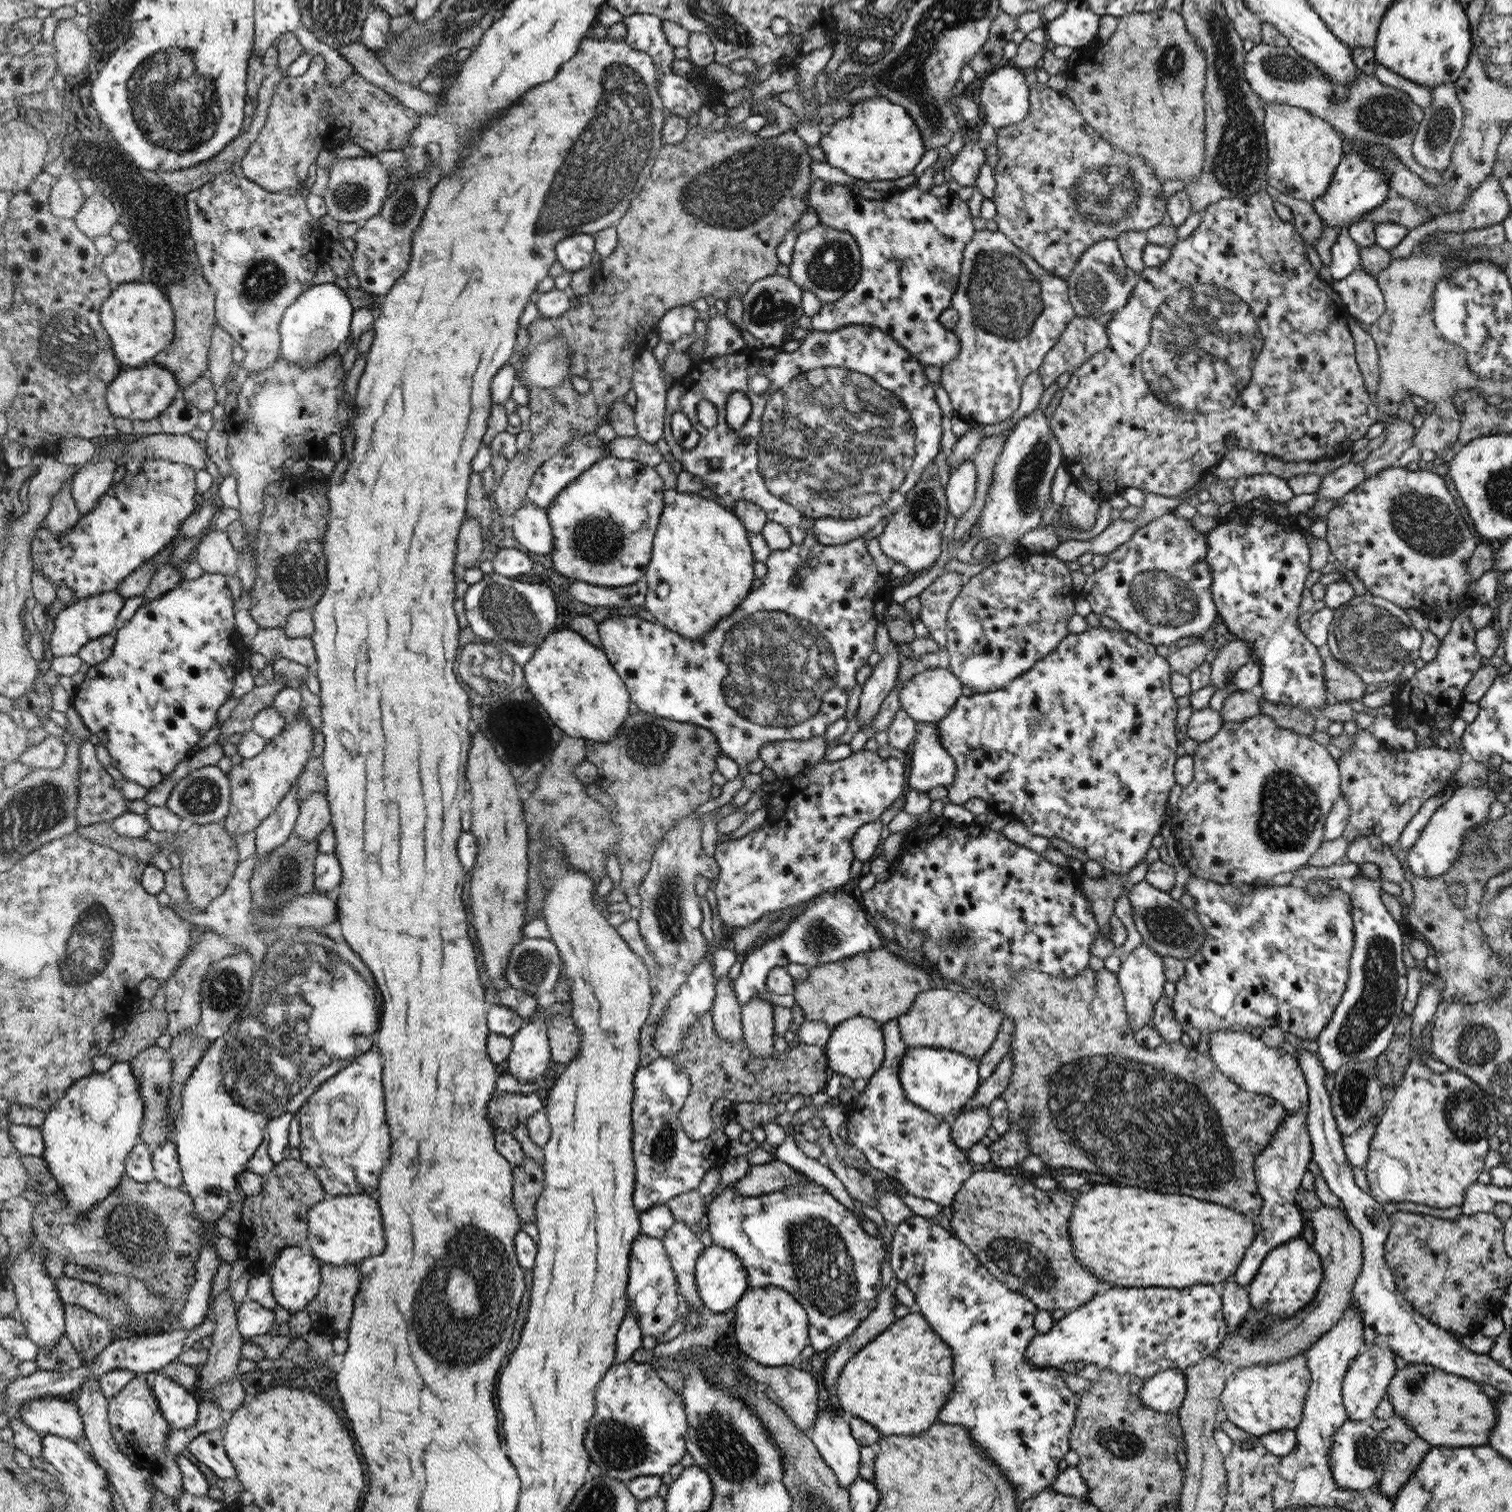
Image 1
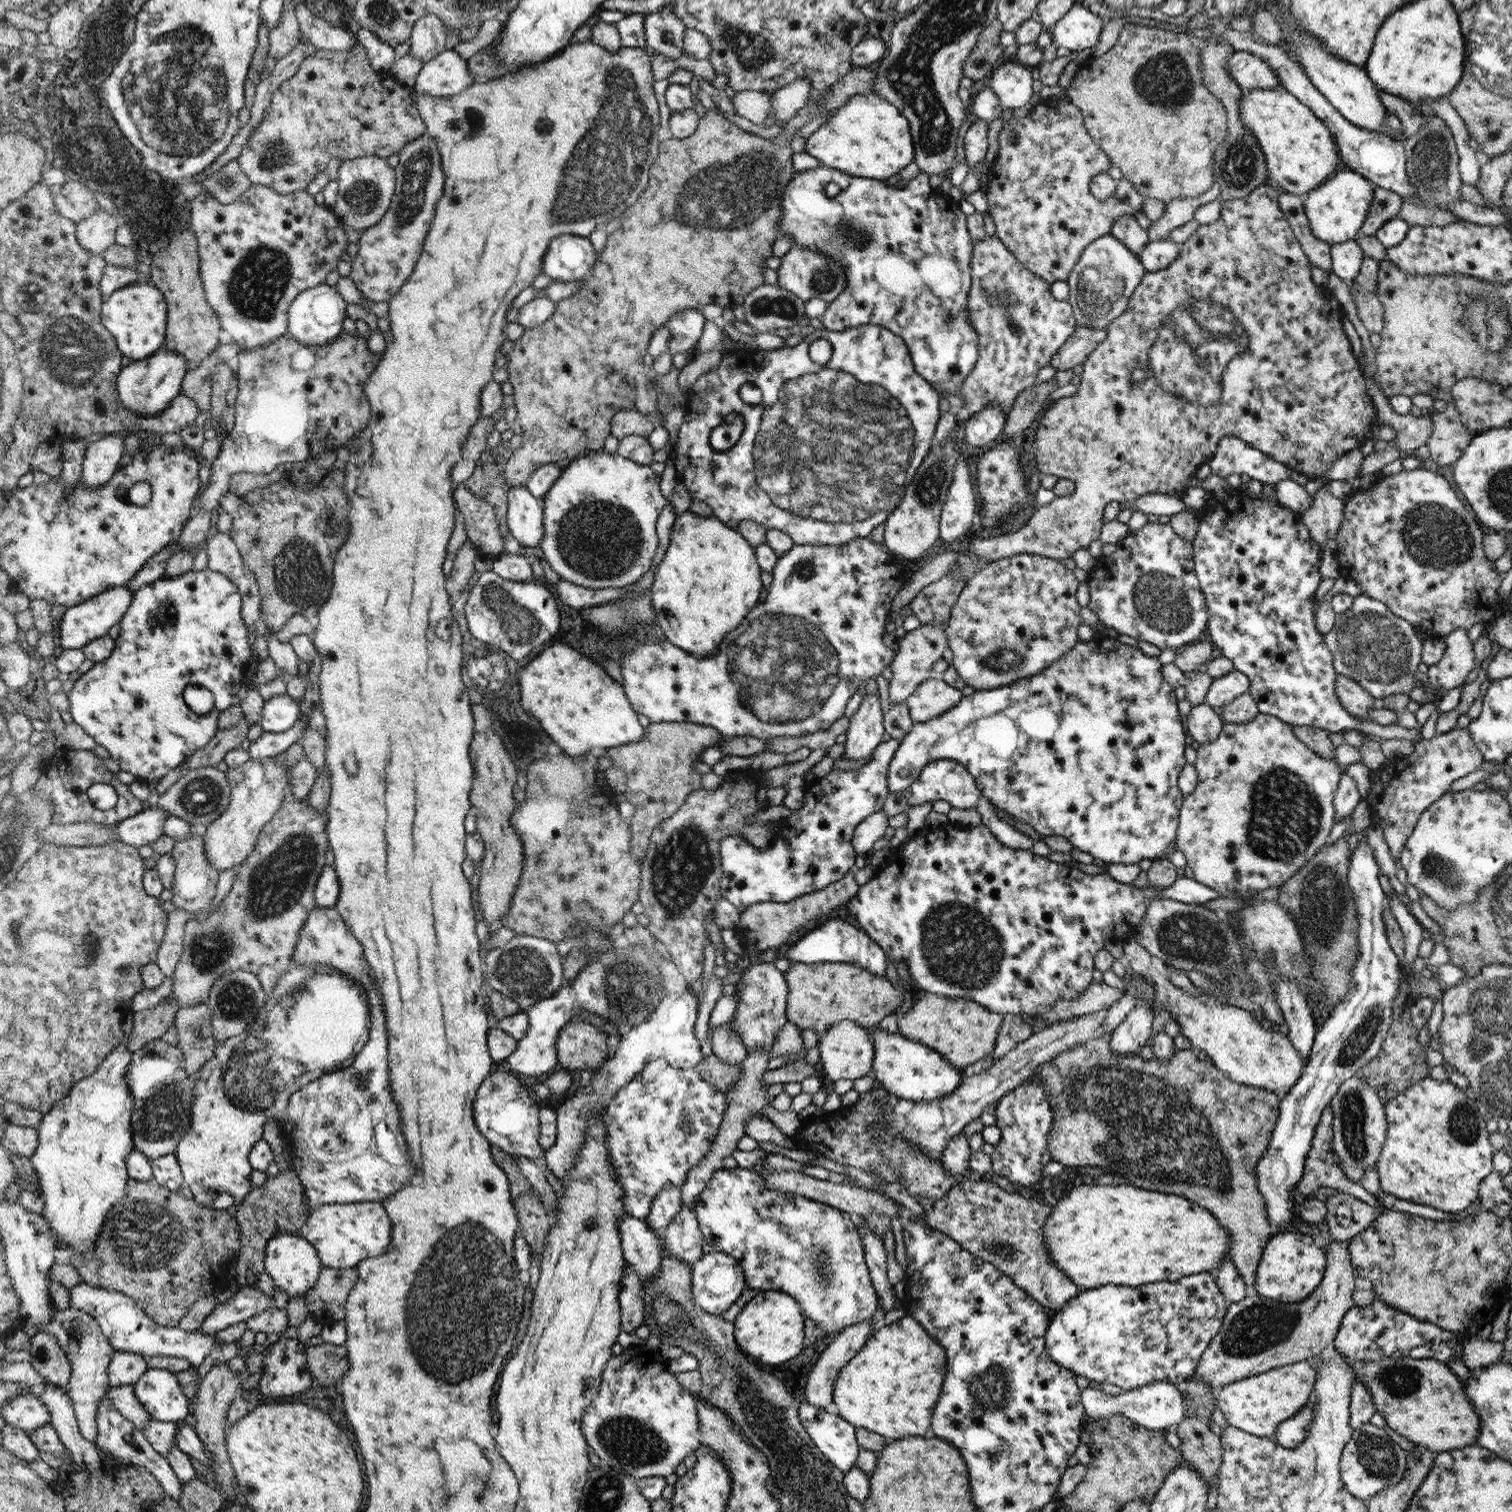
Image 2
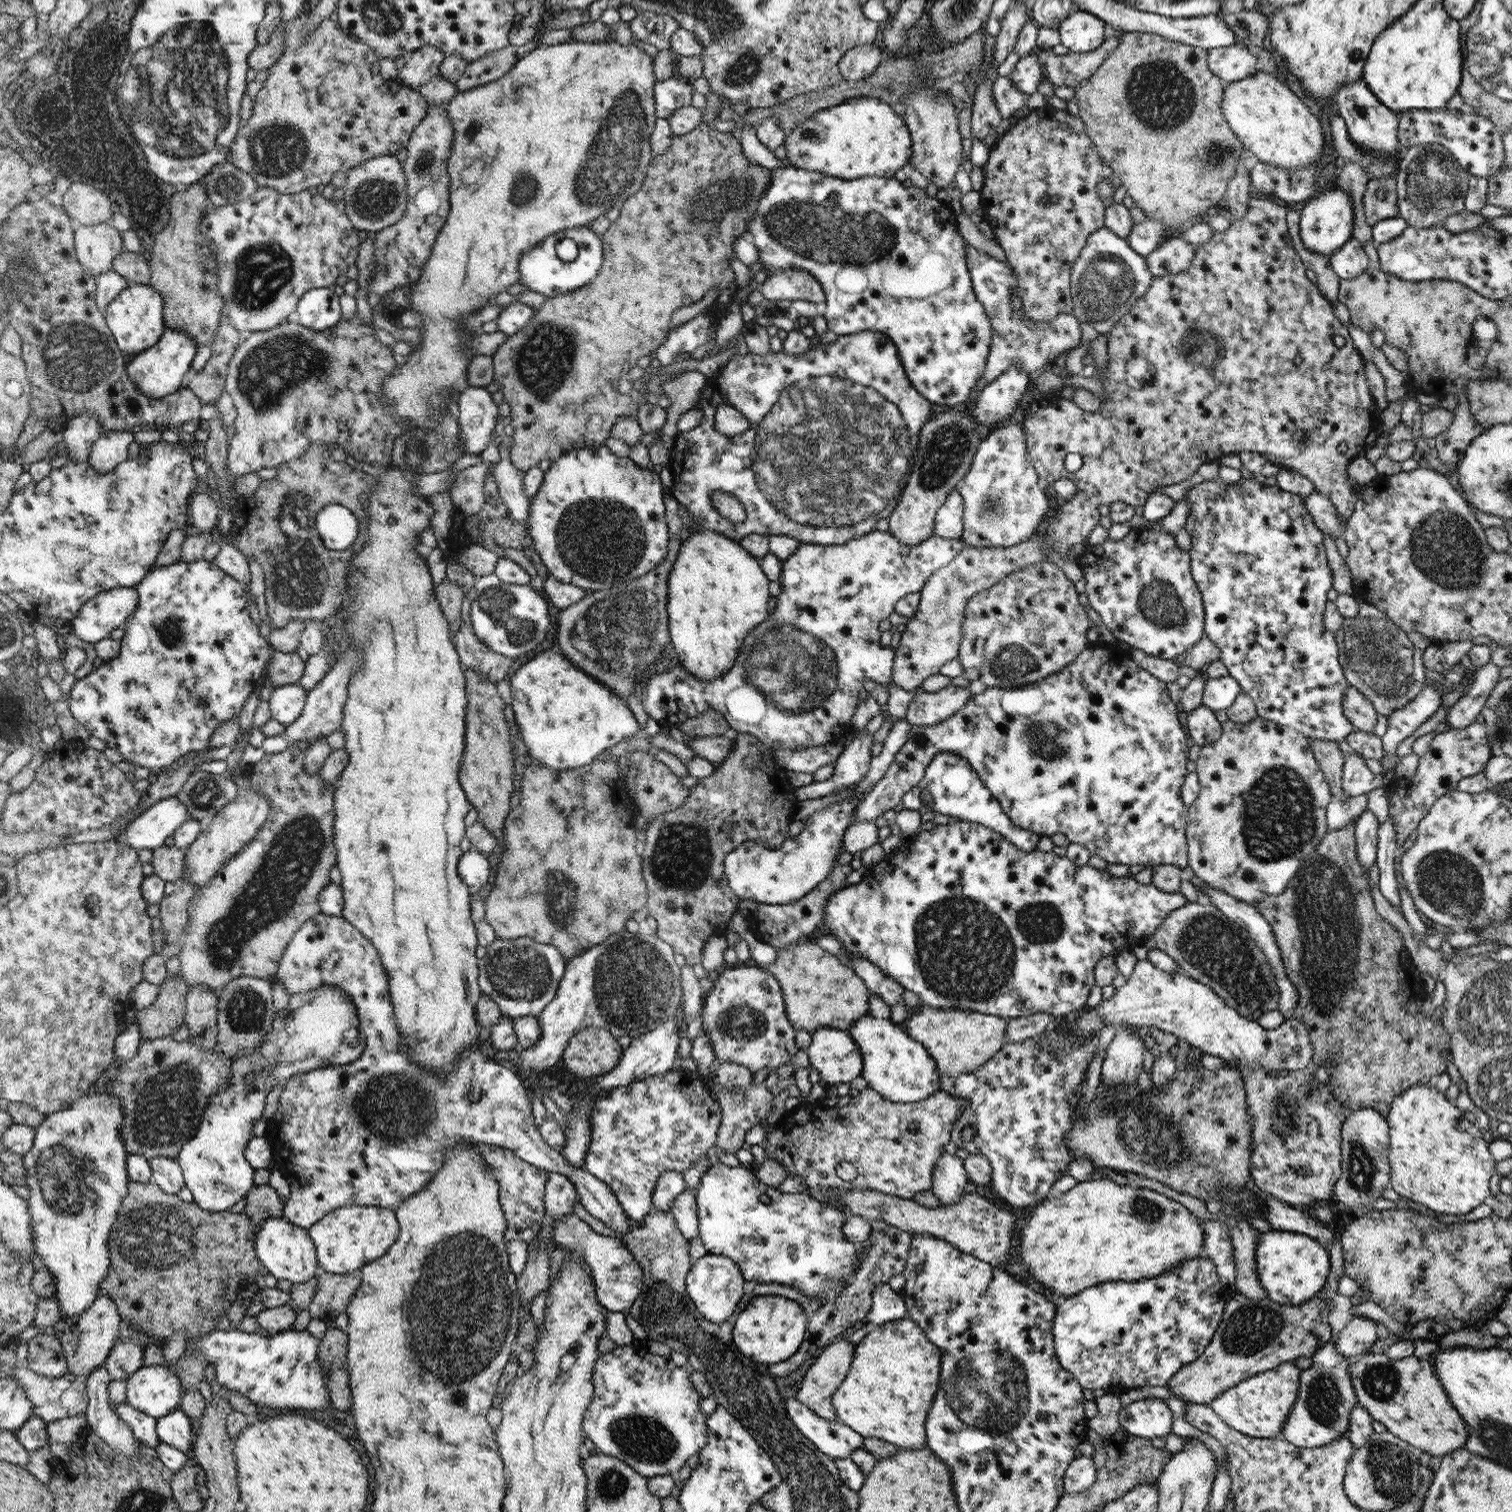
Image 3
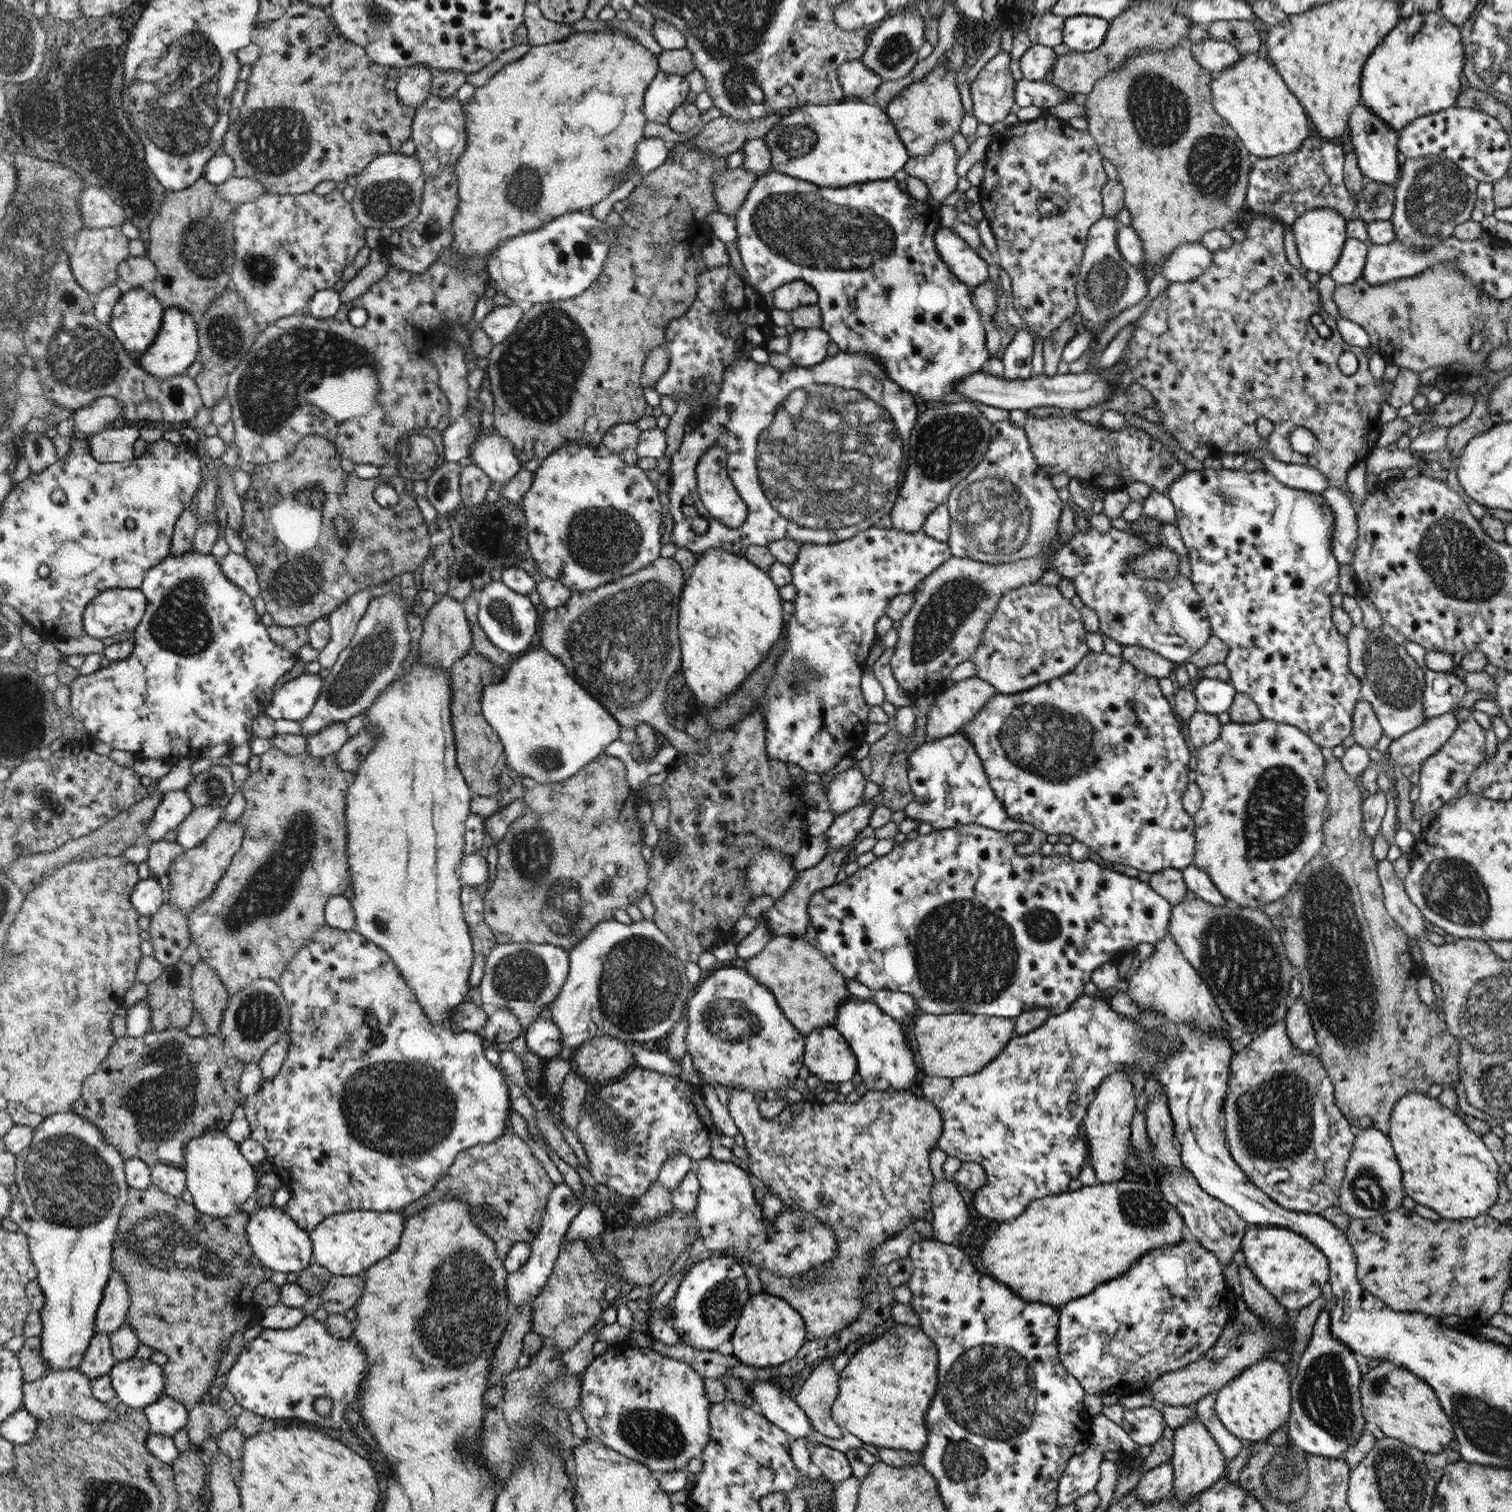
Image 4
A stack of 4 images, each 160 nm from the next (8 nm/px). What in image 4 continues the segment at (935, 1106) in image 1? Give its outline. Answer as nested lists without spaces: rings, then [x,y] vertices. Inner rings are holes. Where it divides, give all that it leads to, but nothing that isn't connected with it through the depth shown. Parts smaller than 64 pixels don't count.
[[[874,998],[846,999],[840,1004],[835,1028],[846,1038],[858,1062],[858,1073],[864,1086],[873,1091],[916,1092],[923,1070],[914,1063],[914,1054],[900,1029],[900,1021],[888,1016],[875,1003]]]

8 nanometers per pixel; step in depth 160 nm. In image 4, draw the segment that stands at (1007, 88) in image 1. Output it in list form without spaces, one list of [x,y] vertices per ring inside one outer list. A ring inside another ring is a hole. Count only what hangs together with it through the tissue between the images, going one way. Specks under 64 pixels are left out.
[[[1032,45],[1031,48],[1019,59],[1023,79],[1038,82],[1053,69],[1057,55],[1052,48]]]

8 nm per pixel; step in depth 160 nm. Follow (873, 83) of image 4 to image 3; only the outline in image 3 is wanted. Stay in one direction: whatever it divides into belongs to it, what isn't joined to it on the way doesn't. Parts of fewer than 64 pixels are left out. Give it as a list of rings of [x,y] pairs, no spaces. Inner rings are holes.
[[[874,44],[858,46],[840,60],[839,71],[843,80],[860,81],[872,76],[885,56],[882,57],[882,50]]]

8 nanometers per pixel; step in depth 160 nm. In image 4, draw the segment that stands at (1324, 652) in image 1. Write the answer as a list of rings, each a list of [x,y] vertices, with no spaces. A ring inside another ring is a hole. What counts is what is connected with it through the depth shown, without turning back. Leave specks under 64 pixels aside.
[[[1359,700],[1353,714],[1352,736],[1355,738],[1355,743],[1366,749],[1373,748],[1378,744],[1383,733],[1373,706],[1366,700]]]

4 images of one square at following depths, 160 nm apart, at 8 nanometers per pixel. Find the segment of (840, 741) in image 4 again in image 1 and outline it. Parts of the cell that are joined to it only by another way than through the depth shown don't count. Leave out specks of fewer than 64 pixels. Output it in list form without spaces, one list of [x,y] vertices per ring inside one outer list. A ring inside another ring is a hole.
[[[809,535],[803,544],[790,546],[786,550],[771,551],[765,565],[768,572],[762,579],[762,585],[756,589],[756,592],[751,592],[732,615],[728,615],[726,619],[717,623],[715,628],[710,633],[706,633],[702,639],[686,639],[660,622],[655,622],[653,619],[640,619],[634,615],[632,617],[631,615],[615,615],[598,623],[600,644],[603,644],[603,650],[607,653],[615,671],[626,682],[631,701],[638,706],[639,710],[660,718],[692,723],[711,729],[718,737],[722,752],[738,766],[748,766],[753,760],[759,758],[759,750],[764,743],[777,740],[808,740],[813,736],[821,736],[830,724],[844,717],[848,694],[856,686],[856,672],[868,662],[870,654],[876,650],[876,628],[886,618],[894,589],[894,586],[890,588],[890,578],[878,572],[863,539],[855,539],[840,545],[822,545]]]

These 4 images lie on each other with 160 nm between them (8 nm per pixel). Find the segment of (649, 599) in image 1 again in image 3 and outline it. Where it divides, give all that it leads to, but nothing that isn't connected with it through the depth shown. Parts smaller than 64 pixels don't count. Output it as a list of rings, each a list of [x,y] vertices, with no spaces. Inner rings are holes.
[[[714,531],[693,532],[680,544],[679,556],[668,575],[669,599],[667,602],[672,646],[681,665],[698,680],[708,682],[719,678],[735,666],[740,647],[748,633],[768,619],[770,608],[770,579],[762,572],[758,560],[732,538]]]

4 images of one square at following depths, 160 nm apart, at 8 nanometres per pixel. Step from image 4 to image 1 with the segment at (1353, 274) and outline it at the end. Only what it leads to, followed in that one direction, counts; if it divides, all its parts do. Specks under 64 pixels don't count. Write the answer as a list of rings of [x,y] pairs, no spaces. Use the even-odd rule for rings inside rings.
[[[1342,232],[1331,246],[1331,275],[1334,281],[1342,280],[1360,268],[1360,248],[1348,232]]]

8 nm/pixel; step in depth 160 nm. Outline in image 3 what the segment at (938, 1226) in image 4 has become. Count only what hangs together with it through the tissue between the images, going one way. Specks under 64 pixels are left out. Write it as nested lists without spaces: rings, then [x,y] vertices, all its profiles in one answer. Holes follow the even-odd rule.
[[[945,1152],[936,1164],[932,1183],[932,1192],[941,1202],[940,1205],[952,1205],[958,1202],[971,1187],[963,1160]]]

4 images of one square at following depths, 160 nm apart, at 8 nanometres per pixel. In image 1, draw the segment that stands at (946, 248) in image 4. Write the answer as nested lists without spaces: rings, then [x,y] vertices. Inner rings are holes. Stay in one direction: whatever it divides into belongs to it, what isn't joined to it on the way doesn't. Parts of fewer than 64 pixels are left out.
[[[984,229],[976,231],[965,247],[959,286],[951,306],[959,314],[953,331],[961,340],[961,354],[941,368],[941,386],[949,394],[956,415],[968,424],[996,424],[1008,420],[1019,407],[1025,378],[1039,370],[1047,352],[1059,342],[1060,335],[1077,316],[1066,278],[1047,272],[1005,233]]]

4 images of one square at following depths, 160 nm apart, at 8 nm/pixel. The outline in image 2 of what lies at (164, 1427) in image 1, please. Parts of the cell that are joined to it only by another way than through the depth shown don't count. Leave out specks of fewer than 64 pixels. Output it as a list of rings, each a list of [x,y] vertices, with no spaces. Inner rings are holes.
[[[127,1384],[110,1388],[108,1396],[116,1405],[116,1408],[129,1418],[134,1424],[137,1424],[144,1432],[149,1427],[153,1418],[151,1412],[142,1404],[142,1401],[136,1394],[136,1385]]]

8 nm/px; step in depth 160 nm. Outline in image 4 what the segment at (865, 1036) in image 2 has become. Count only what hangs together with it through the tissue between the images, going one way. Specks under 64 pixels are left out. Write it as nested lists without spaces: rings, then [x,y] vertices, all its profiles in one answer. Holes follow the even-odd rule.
[[[822,1027],[807,1034],[804,1064],[822,1083],[848,1082],[858,1072],[858,1062],[846,1038],[835,1027]]]

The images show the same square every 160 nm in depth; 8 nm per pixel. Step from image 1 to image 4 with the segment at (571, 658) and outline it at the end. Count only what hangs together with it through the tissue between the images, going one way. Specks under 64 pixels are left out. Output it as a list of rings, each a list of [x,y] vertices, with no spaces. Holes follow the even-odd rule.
[[[536,650],[536,652],[530,651],[530,654],[522,656],[520,660],[516,660],[510,670],[508,670],[508,676],[504,676],[502,682],[496,682],[496,684],[487,684],[486,690],[482,696],[482,709],[486,715],[486,719],[491,723],[492,728],[496,728],[496,732],[500,732],[500,736],[504,736],[504,754],[505,754],[505,768],[513,770],[518,775],[518,778],[523,781],[534,781],[534,783],[548,784],[558,783],[572,776],[575,776],[580,770],[594,762],[596,758],[599,758],[605,751],[606,747],[612,742],[618,740],[620,736],[621,726],[619,721],[607,711],[606,708],[600,704],[600,701],[596,700],[594,696],[588,694],[587,690],[584,690],[580,684],[574,682],[574,678],[568,676],[566,668],[562,666],[562,661],[552,653],[544,650]]]

